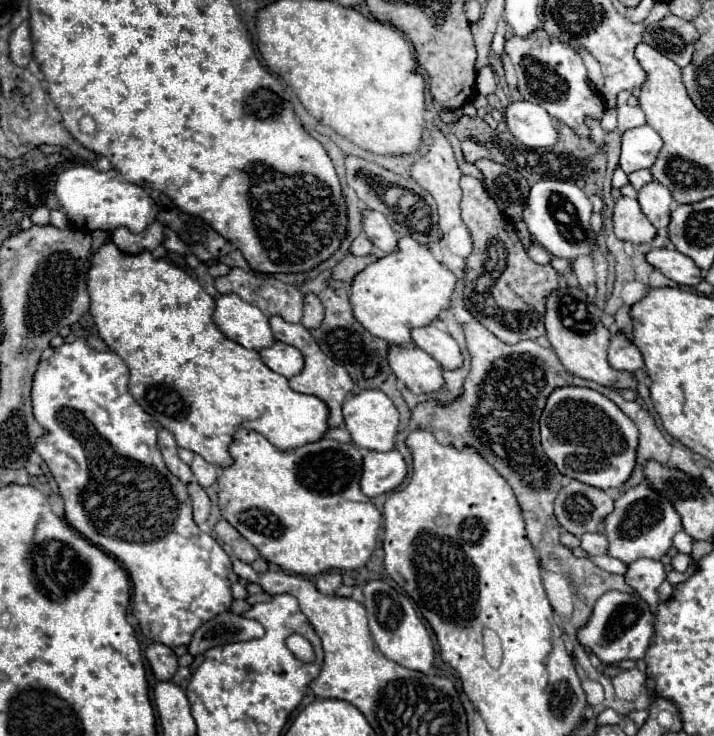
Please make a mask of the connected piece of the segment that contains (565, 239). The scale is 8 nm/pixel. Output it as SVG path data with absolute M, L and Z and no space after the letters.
M540 180L532 186L528 196L528 206L524 208L524 222L532 234L532 238L542 244L552 256L574 260L578 256L590 256L598 246L596 232L590 226L592 202L588 196L576 186L560 180Z

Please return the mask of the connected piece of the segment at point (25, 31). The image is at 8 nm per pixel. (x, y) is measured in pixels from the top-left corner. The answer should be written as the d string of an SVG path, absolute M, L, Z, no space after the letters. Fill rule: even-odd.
M22 22L10 36L10 58L16 66L28 66L32 60L32 38L28 22Z

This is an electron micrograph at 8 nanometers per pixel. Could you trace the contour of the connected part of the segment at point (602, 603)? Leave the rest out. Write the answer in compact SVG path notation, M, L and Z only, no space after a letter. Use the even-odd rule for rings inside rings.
M610 590L594 604L588 624L578 632L578 640L606 664L616 664L620 660L640 660L650 646L652 624L654 614L638 594Z

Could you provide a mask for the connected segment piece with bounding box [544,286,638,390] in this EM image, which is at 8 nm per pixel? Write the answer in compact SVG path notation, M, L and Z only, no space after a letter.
M560 286L552 296L548 296L546 304L546 316L544 316L544 326L548 332L548 340L558 354L560 362L564 368L584 380L592 380L600 386L608 386L614 390L624 390L632 388L636 390L638 380L630 372L614 370L608 364L608 344L610 344L610 330L600 322L600 318L594 318L596 308L588 300L588 296L570 286Z

